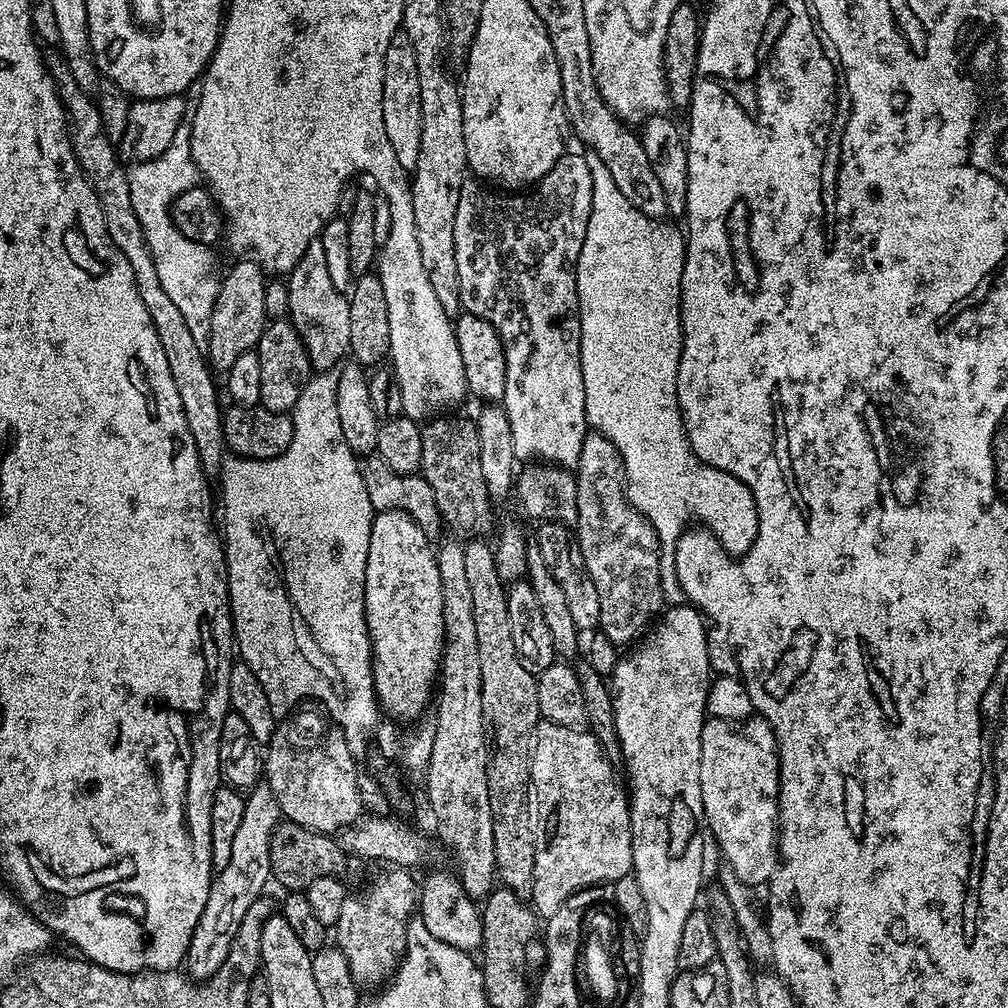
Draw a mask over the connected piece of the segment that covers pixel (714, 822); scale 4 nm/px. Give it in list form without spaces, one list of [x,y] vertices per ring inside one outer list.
[[[763,718],[747,720],[705,719],[702,726],[702,802],[707,831],[720,843],[727,867],[738,878],[738,882],[749,884],[757,880],[767,885],[776,873],[778,863],[778,825],[780,822],[780,753],[776,746],[776,735],[768,721]]]

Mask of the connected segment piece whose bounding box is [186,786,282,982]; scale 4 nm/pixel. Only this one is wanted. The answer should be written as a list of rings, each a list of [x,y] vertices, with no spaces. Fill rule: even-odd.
[[[257,786],[247,793],[242,823],[238,826],[238,834],[234,834],[234,847],[230,850],[230,866],[219,869],[212,877],[210,894],[206,898],[206,910],[202,910],[202,918],[198,918],[198,926],[194,926],[194,934],[190,938],[190,946],[186,957],[186,972],[197,982],[208,980],[226,962],[232,949],[234,938],[242,926],[242,918],[246,918],[246,910],[254,906],[259,896],[265,895],[267,884],[270,884],[270,838],[276,827],[282,822],[280,807],[274,794],[267,786]]]

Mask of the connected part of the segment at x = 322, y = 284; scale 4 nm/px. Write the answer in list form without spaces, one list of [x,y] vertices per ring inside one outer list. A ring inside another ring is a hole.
[[[319,238],[312,240],[310,246],[306,246],[306,254],[302,254],[302,258],[298,258],[291,272],[287,273],[286,283],[290,294],[288,316],[306,346],[306,354],[313,369],[335,369],[349,355],[350,306],[348,296],[338,291],[334,282],[330,282],[326,254],[322,251]]]

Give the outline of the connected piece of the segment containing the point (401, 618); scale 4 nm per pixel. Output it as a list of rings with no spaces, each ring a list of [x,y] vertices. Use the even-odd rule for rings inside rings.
[[[390,510],[372,517],[364,583],[364,617],[372,643],[372,677],[380,711],[385,717],[415,721],[420,718],[415,716],[423,714],[428,699],[430,704],[438,684],[440,659],[444,657],[444,606],[442,578],[438,574],[433,541],[405,512]]]

